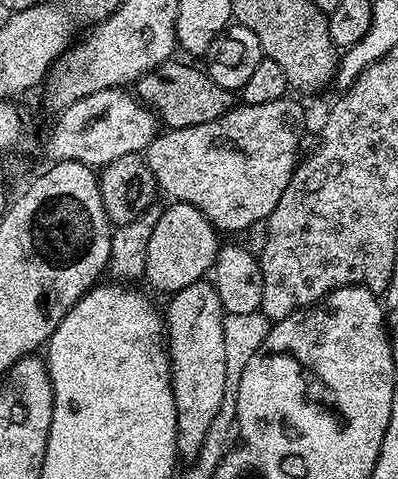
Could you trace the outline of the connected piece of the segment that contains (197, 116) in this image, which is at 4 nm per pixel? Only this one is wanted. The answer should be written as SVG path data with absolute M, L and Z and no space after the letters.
M176 63L159 64L153 72L147 72L134 84L140 103L148 105L156 113L165 129L202 126L202 122L214 122L214 118L232 109L233 93L212 81L203 67L191 68L188 64Z

